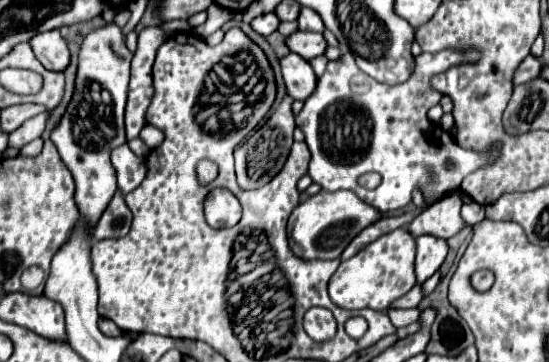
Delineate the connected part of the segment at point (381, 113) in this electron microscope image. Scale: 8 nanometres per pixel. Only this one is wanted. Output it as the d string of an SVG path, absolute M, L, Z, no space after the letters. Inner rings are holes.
M440 51L440 53L420 53L414 57L414 71L406 83L398 83L394 87L380 87L376 81L370 81L370 77L362 71L358 71L354 57L350 53L340 55L340 59L330 61L326 67L326 73L318 79L316 91L310 95L310 99L304 101L304 109L296 115L296 125L304 131L306 145L312 153L310 171L308 175L314 179L314 183L322 185L324 191L338 191L338 189L350 189L354 191L362 201L376 207L380 213L396 211L406 207L412 201L412 191L420 189L426 201L438 201L446 197L450 191L458 189L462 179L470 175L472 171L478 171L494 159L498 159L498 151L502 149L500 143L494 143L486 151L464 151L454 143L454 137L448 135L444 129L436 127L432 121L428 121L426 113L432 105L440 103L440 93L432 87L432 77L446 71L452 65L458 63L474 63L478 59L476 51L468 53L456 53L456 51ZM446 161L452 161L454 165L448 169ZM366 173L380 173L382 183L376 189L364 189L358 185L358 179Z

